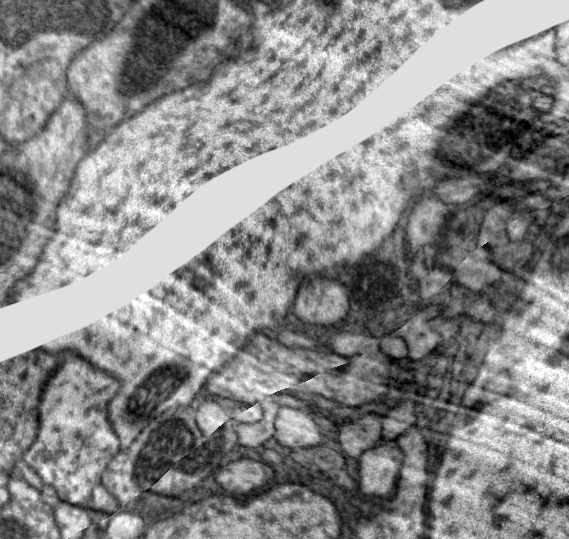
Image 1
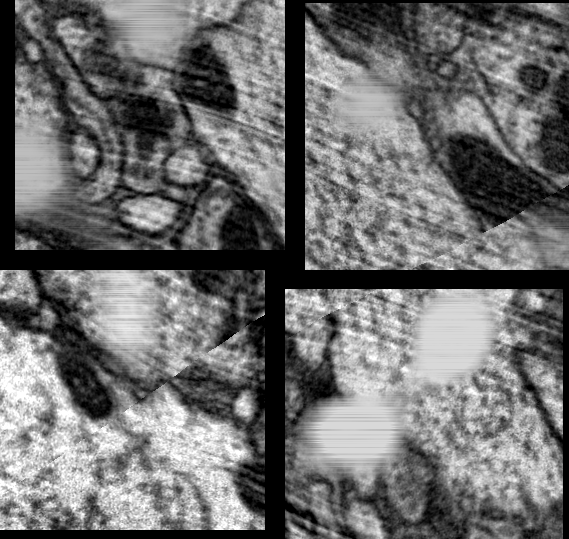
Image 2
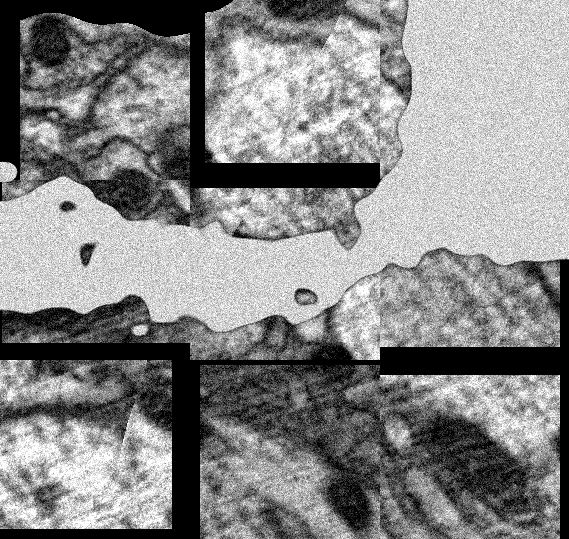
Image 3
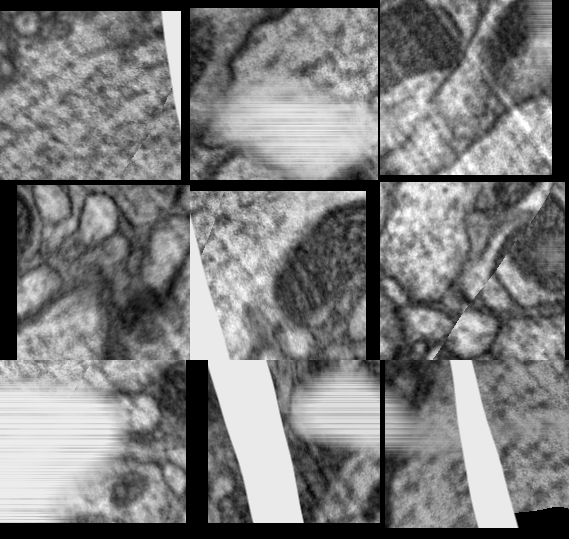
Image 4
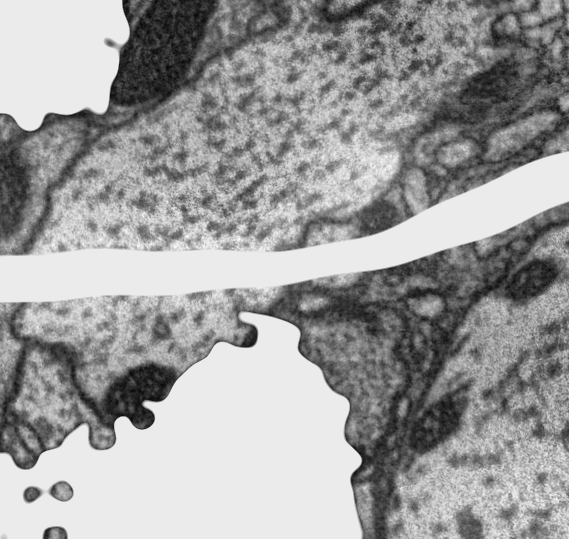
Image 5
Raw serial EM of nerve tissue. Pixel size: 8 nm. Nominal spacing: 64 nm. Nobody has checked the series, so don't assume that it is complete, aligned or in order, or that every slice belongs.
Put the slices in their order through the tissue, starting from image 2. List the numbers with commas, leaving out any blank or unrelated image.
2, 5, 3, 1, 4

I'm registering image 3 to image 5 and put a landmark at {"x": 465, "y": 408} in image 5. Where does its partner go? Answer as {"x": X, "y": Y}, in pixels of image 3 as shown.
{"x": 208, "y": 449}

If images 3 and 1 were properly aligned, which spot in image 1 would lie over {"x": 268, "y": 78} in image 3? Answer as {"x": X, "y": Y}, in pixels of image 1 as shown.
{"x": 66, "y": 273}

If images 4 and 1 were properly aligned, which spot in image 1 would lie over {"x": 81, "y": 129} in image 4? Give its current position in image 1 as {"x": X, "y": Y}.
{"x": 287, "y": 97}

